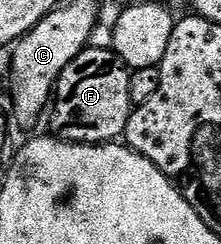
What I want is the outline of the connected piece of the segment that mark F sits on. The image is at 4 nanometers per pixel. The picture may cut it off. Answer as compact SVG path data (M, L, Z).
M89 47L82 50L74 59L74 63L70 63L66 67L66 71L62 71L62 75L56 81L55 104L50 109L50 117L52 113L51 132L60 140L72 141L75 145L107 145L123 138L134 108L130 99L132 74L133 70L129 69L124 60L111 48L95 49L95 47Z

